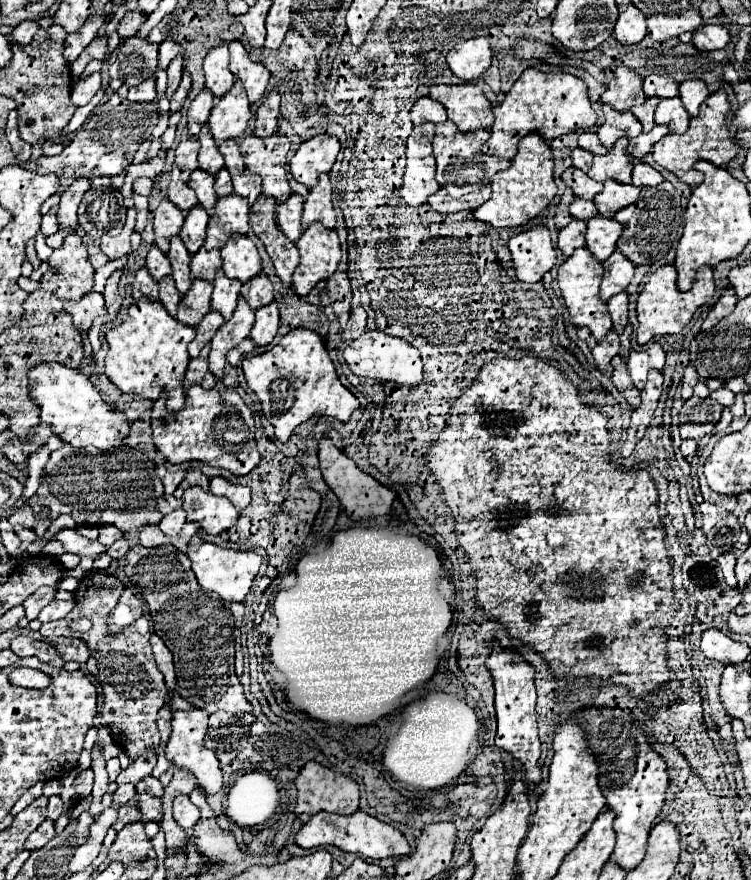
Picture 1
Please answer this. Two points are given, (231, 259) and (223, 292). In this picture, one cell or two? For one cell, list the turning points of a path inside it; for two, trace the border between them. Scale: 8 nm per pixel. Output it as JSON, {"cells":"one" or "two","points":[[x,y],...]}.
{"cells":"two","points":[[221,268],[224,270],[226,277],[229,277],[230,279],[235,279],[237,280],[237,282],[242,282],[243,284]]}

